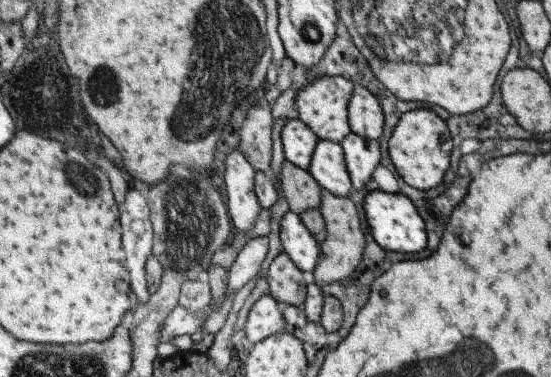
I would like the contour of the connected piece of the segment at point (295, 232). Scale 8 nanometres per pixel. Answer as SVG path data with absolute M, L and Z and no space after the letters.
M289 209L280 220L279 236L283 245L283 252L306 275L315 269L321 258L321 243L315 241L315 236L307 225L301 221L300 214Z

